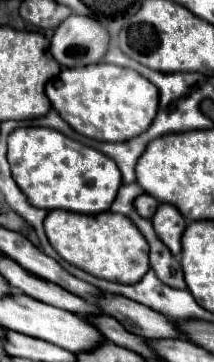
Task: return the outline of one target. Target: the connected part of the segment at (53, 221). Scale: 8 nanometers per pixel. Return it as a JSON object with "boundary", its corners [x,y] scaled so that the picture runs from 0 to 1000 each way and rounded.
{"boundary":[[[271,577],[224,588],[206,627],[234,677],[290,715],[467,771],[542,782],[645,782],[701,743],[682,660],[598,599],[570,599],[551,588],[486,583],[458,594],[374,594]]]}

